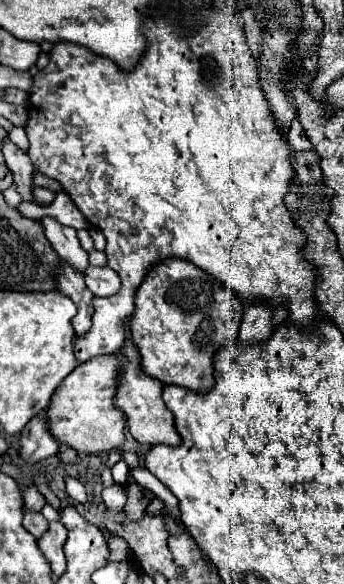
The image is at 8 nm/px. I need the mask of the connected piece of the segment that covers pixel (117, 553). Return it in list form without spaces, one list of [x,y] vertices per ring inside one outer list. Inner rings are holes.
[[[109,534],[107,536],[107,548],[109,548],[107,562],[125,562],[131,558],[129,546],[121,538],[111,538],[111,534]]]

